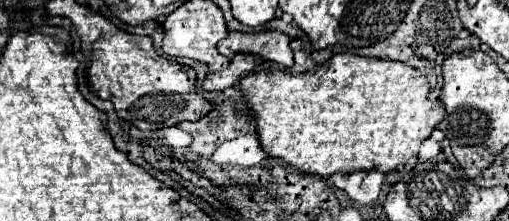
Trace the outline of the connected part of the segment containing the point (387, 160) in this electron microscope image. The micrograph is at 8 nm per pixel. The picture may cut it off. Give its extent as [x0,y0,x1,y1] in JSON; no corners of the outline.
[239,53,445,179]

